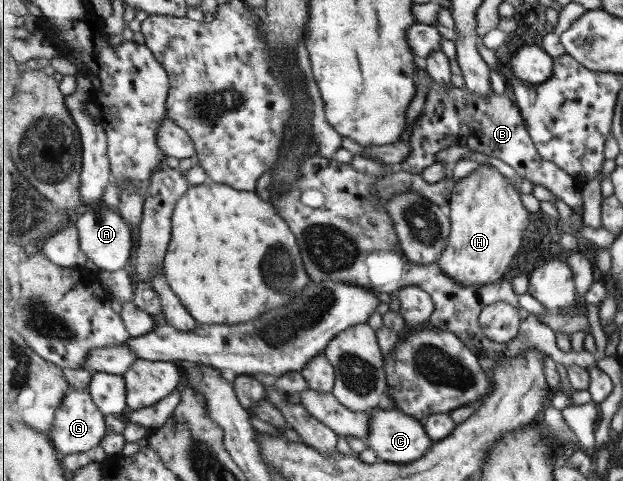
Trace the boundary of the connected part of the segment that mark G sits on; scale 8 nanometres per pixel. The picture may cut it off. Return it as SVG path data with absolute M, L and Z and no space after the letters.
M69 387L63 404L57 409L55 423L48 434L60 455L84 453L99 447L104 435L108 432L105 427L106 419L107 416L100 411L89 389L77 390Z

